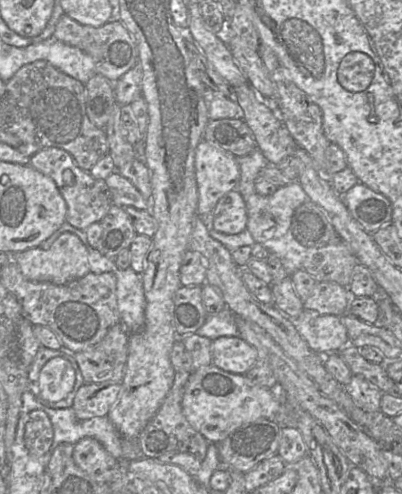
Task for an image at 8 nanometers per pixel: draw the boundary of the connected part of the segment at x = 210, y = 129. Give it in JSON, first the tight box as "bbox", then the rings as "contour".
{"bbox":[203,119,257,158],"contour":[[[242,119],[210,120],[203,133],[203,141],[221,148],[236,158],[257,149],[252,130]]]}

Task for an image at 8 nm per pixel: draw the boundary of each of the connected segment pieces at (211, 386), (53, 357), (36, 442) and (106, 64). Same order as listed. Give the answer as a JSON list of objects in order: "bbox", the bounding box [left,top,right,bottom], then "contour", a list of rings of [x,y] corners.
[{"bbox":[182,364,281,443],"contour":[[[209,364],[188,378],[182,396],[183,415],[210,443],[219,443],[239,426],[258,418],[272,419],[281,411],[276,390],[252,383],[245,375],[230,373]]]},{"bbox":[28,346,76,408],"contour":[[[41,346],[29,366],[28,377],[30,390],[41,403],[51,408],[72,407],[76,370],[70,355]]]},{"bbox":[20,410,54,456],"contour":[[[32,410],[20,416],[24,423],[24,444],[31,456],[42,456],[51,449],[54,430],[48,415],[41,410]]]},{"bbox":[53,15,139,82],"contour":[[[63,15],[56,24],[53,38],[88,53],[93,59],[96,73],[113,82],[120,79],[128,70],[139,63],[139,51],[136,42],[120,21],[91,27],[82,25]]]}]

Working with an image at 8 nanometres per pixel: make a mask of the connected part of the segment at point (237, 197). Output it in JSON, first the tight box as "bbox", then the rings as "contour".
{"bbox":[211,191,247,234],"contour":[[[237,191],[225,194],[211,215],[211,228],[224,234],[237,234],[246,230],[247,209],[242,195]]]}

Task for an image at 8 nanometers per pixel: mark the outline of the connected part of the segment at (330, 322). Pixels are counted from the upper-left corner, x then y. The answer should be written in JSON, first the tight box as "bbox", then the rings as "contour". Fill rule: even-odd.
{"bbox":[295,309,349,355],"contour":[[[304,309],[295,319],[295,324],[310,349],[320,355],[339,352],[349,345],[347,329],[341,316]]]}

